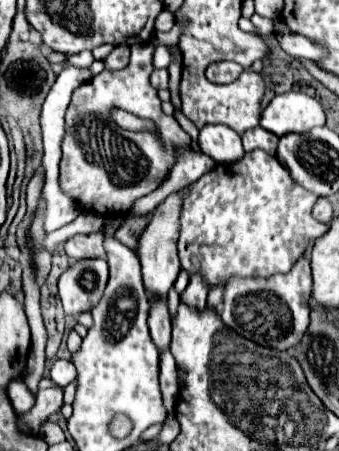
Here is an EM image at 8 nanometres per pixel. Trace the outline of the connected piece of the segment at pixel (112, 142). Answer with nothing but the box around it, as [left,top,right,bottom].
[59,42,191,218]

